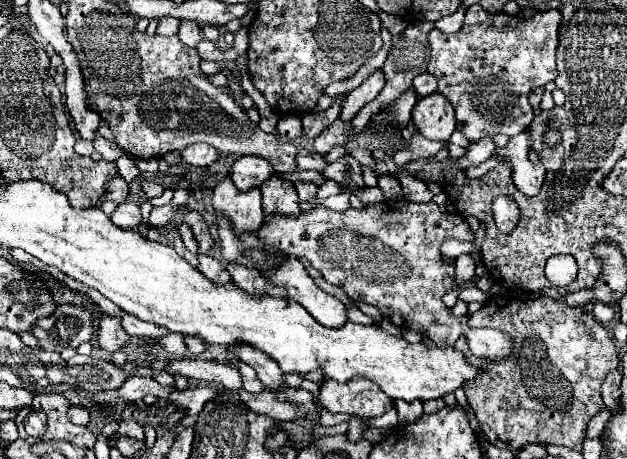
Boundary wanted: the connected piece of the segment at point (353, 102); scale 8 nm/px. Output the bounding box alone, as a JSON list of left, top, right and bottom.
[340,70,384,120]

